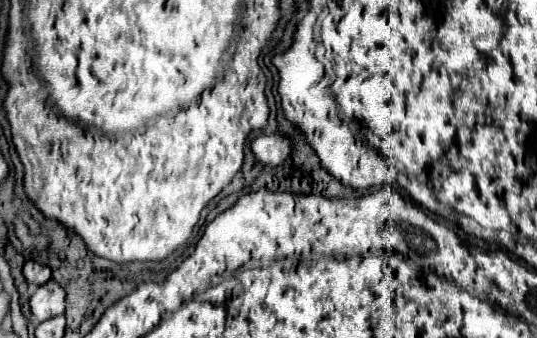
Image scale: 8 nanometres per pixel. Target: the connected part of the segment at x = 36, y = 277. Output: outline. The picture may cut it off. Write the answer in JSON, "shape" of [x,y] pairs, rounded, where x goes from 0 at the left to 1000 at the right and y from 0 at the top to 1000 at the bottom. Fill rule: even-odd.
{"shape":[[[50,772],[43,790],[43,814],[54,843],[80,843],[95,825],[95,796],[69,772]]]}

